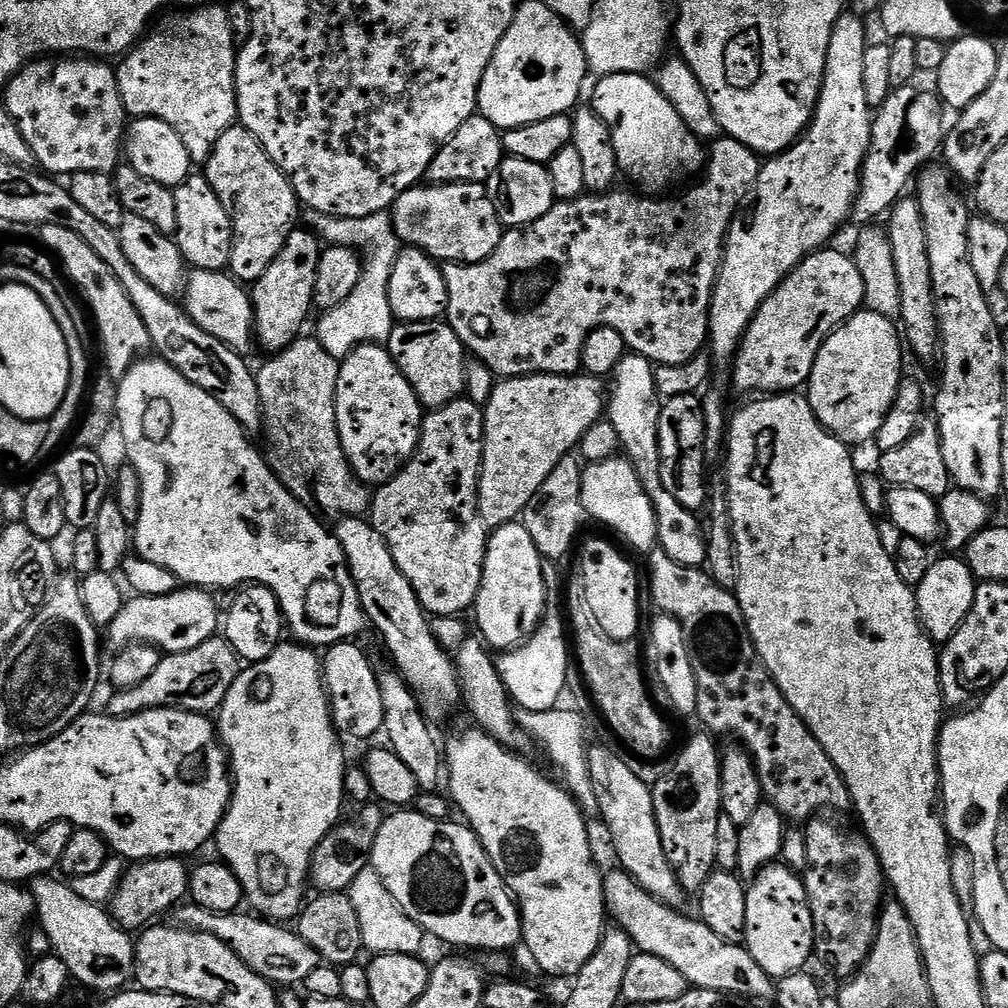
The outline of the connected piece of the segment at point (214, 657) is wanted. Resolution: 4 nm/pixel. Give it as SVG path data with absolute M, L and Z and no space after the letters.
M213 638L194 646L194 650L161 655L154 674L138 686L113 691L106 708L109 716L133 716L155 708L181 708L184 712L212 714L226 698L236 675L242 671L242 661L223 638Z

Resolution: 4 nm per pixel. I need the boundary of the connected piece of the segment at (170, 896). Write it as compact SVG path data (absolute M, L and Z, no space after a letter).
M158 856L154 860L142 860L136 863L133 863L131 866L125 867L123 869L122 875L120 877L120 881L118 882L118 886L114 890L114 894L112 895L112 899L110 901L110 915L113 920L116 921L117 924L120 925L121 928L125 930L133 930L132 928L136 928L135 930L143 930L149 925L153 923L152 920L155 918L155 916L160 915L162 912L166 912L169 910L169 912L172 909L175 909L177 905L181 903L187 897L188 895L188 873L190 871L189 865L184 865L185 861L183 859L177 858L175 856Z

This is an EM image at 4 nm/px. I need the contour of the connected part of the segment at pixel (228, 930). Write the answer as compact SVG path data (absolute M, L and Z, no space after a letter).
M184 902L175 909L175 923L191 932L205 932L218 938L246 964L254 974L273 986L300 986L321 963L320 955L300 937L300 933L280 922L263 919L244 910L227 912L221 916L217 912L202 910L202 906Z

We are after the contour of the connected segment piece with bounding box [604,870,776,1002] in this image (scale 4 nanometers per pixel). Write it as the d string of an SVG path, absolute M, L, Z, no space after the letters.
M623 870L615 871L604 876L604 907L611 923L630 937L632 947L637 953L645 952L654 958L662 958L662 962L670 962L670 966L674 966L674 970L678 970L678 974L682 974L682 978L686 978L686 982L692 988L714 990L727 996L747 998L753 1002L771 1001L775 997L776 985L773 977L768 976L766 970L758 966L758 962L754 962L743 943L718 938L718 934L714 934L714 930L710 930L710 926L706 926L703 920L691 920L690 917L683 916L680 910L673 910L669 905L661 903L642 890L630 873Z

